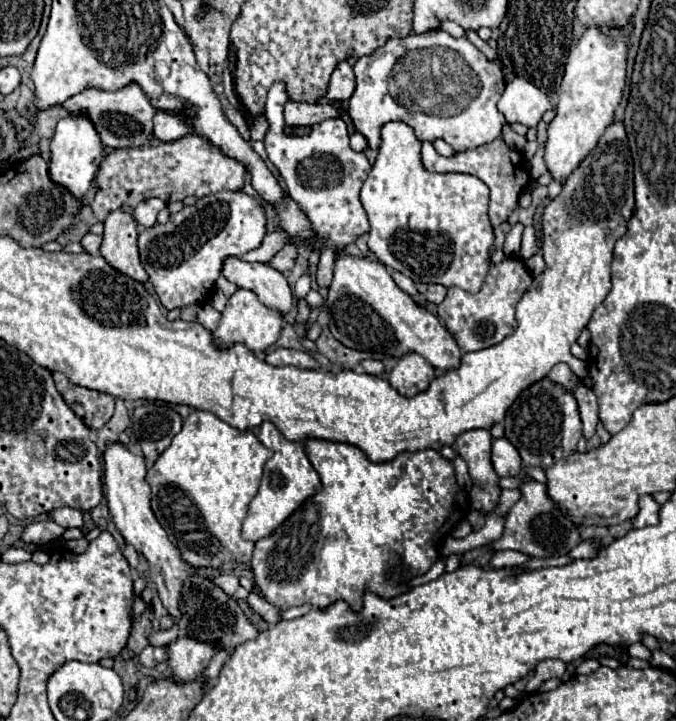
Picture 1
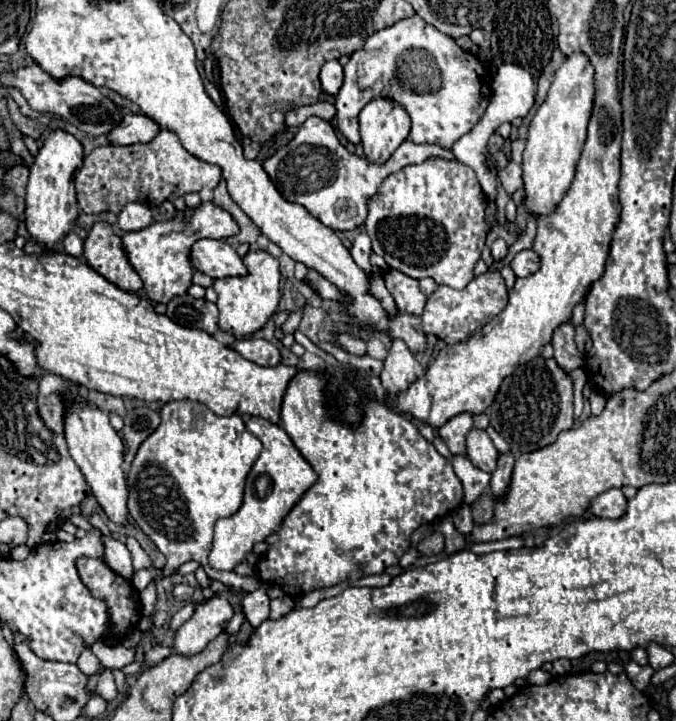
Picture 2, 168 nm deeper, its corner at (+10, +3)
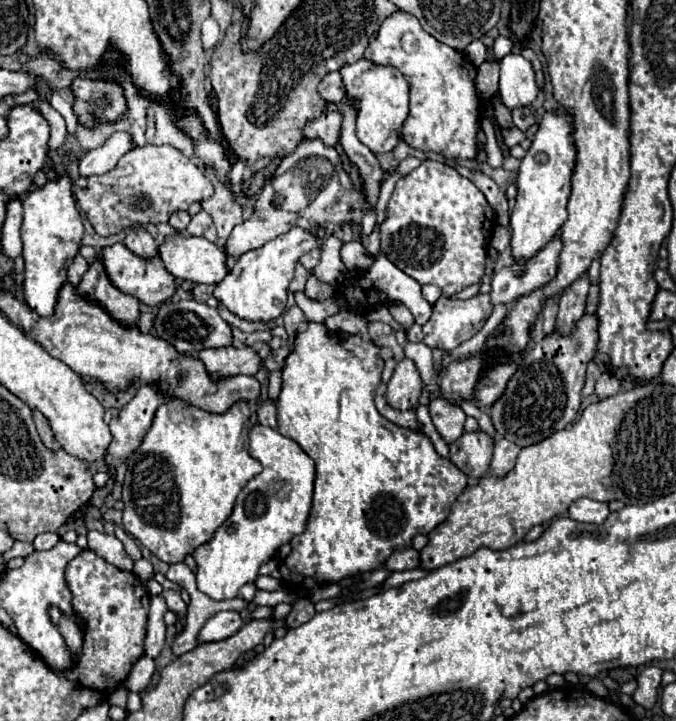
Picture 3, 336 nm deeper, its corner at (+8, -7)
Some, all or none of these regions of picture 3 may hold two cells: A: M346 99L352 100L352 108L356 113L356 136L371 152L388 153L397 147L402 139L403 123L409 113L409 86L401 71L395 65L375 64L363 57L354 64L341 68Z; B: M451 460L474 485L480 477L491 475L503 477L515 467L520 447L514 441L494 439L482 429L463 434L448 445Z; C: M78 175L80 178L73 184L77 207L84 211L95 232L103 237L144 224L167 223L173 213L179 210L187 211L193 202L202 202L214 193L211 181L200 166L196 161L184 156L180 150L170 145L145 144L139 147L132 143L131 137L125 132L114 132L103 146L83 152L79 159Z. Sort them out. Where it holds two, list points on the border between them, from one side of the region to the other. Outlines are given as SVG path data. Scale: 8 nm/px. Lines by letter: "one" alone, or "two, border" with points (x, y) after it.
A: one
B: two, border (496, 439), (493, 442), (490, 472)
C: two, border (136, 145), (131, 147), (109, 171), (80, 177)

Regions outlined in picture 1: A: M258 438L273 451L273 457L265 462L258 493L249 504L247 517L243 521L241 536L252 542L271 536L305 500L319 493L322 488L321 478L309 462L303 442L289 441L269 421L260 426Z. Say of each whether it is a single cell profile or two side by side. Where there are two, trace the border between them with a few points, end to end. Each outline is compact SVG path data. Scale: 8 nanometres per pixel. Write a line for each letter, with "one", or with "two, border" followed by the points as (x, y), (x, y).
A: one

